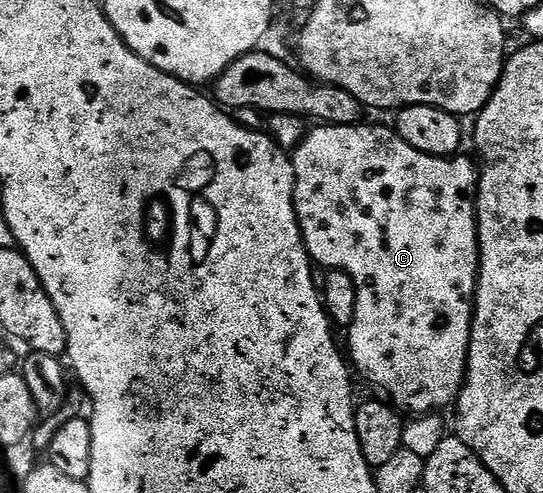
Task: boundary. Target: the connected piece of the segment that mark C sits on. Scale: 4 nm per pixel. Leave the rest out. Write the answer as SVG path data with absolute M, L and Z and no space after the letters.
M361 123L358 125L326 125L317 124L310 132L304 136L304 142L291 154L292 166L294 167L294 175L296 176L296 218L300 220L300 230L304 236L304 246L308 249L308 255L312 258L317 266L325 265L325 270L345 269L352 276L358 291L358 303L354 311L354 319L351 325L347 326L348 333L348 349L350 361L357 370L361 369L374 384L386 392L392 393L391 400L395 402L401 410L409 409L412 415L435 414L437 411L443 411L448 404L451 406L453 402L459 398L460 389L464 386L464 373L468 369L468 348L470 347L470 335L472 334L472 310L474 308L474 298L476 295L476 279L480 275L480 240L476 234L476 195L478 192L478 169L472 161L465 155L457 155L455 157L435 157L434 155L422 155L422 151L414 151L414 147L410 147L410 143L406 143L399 137L392 127L377 127L371 123Z

